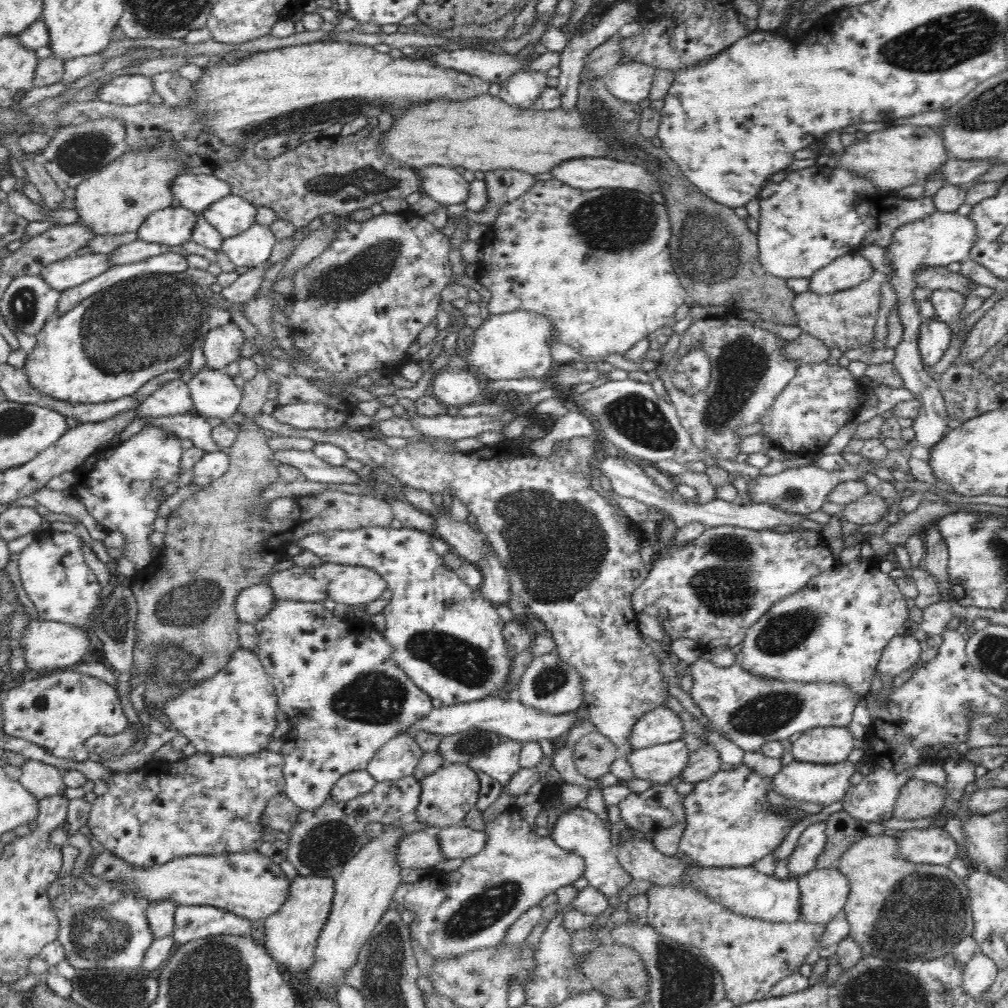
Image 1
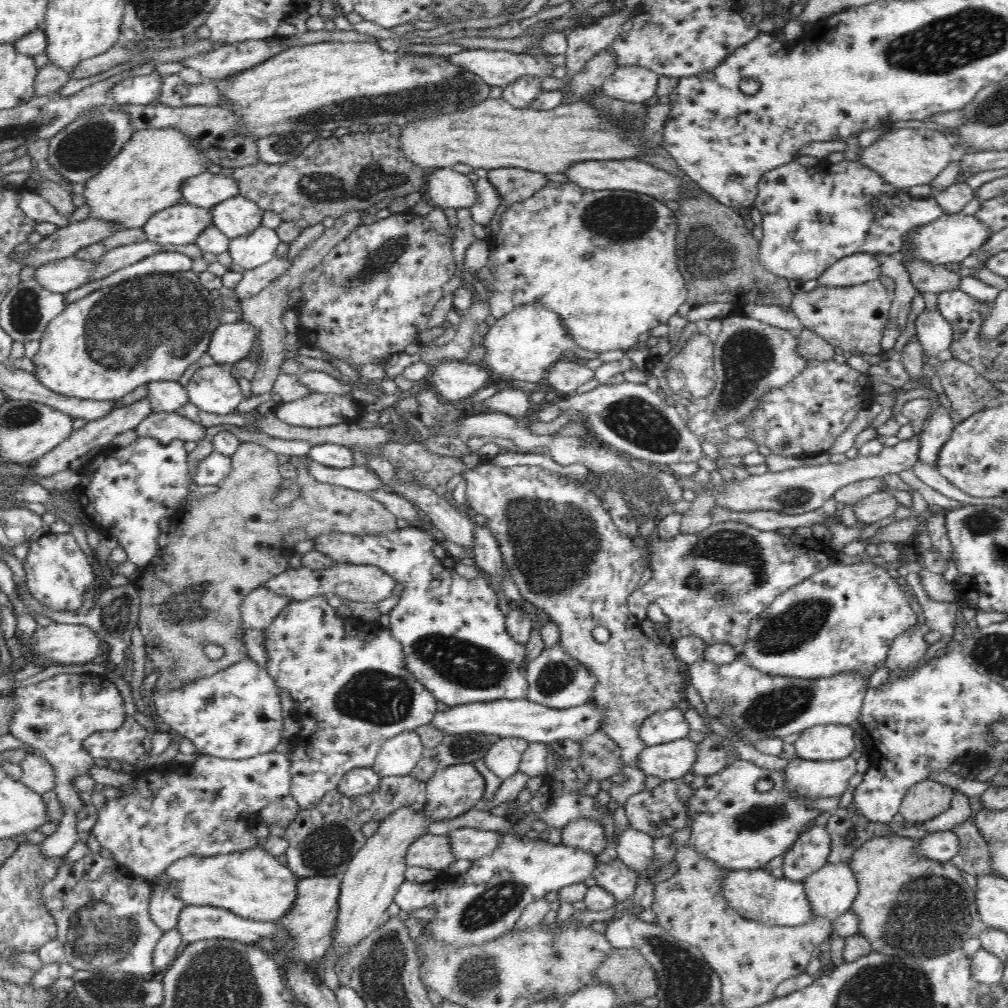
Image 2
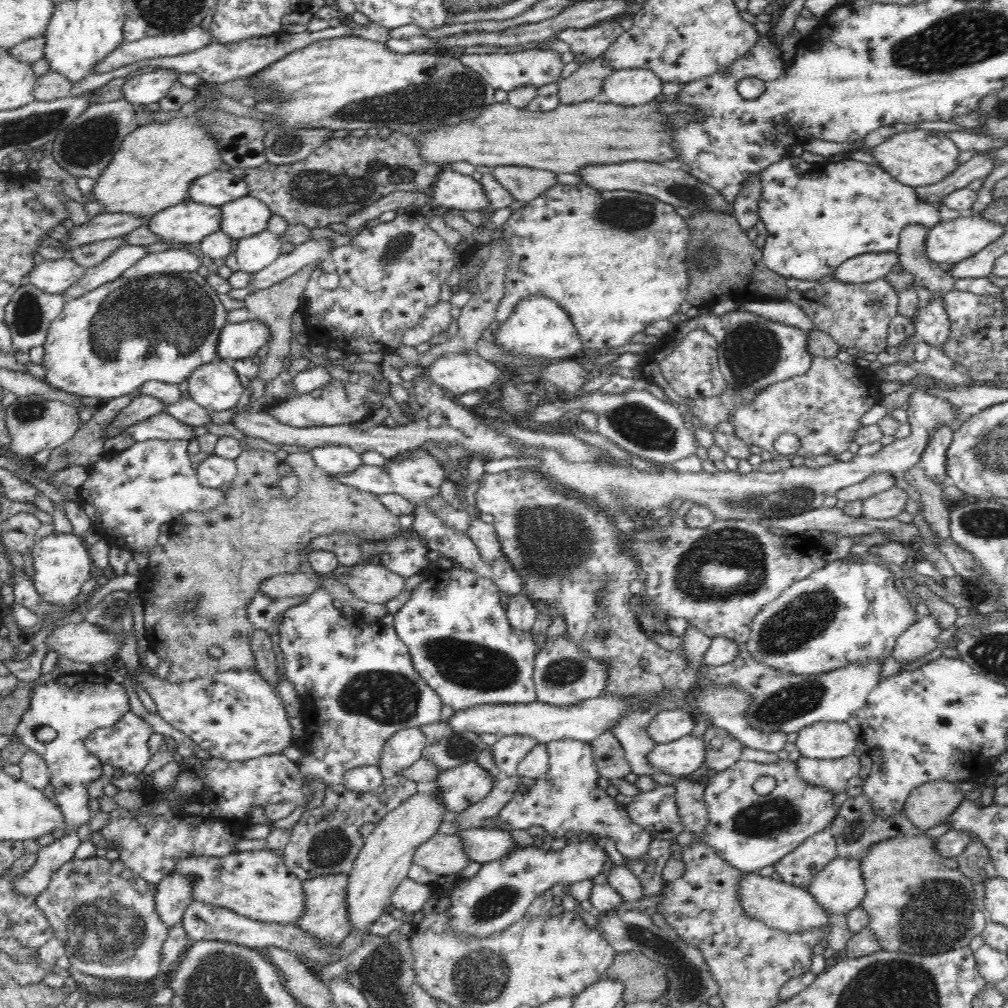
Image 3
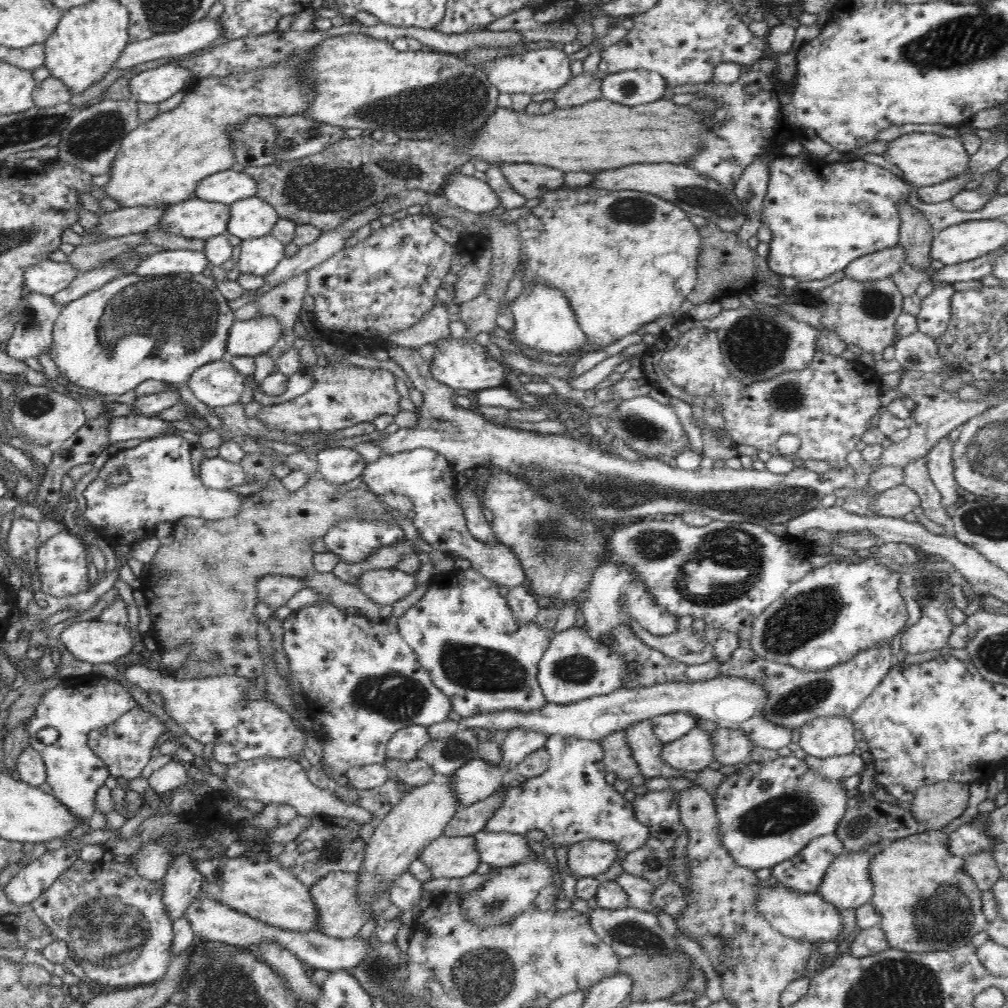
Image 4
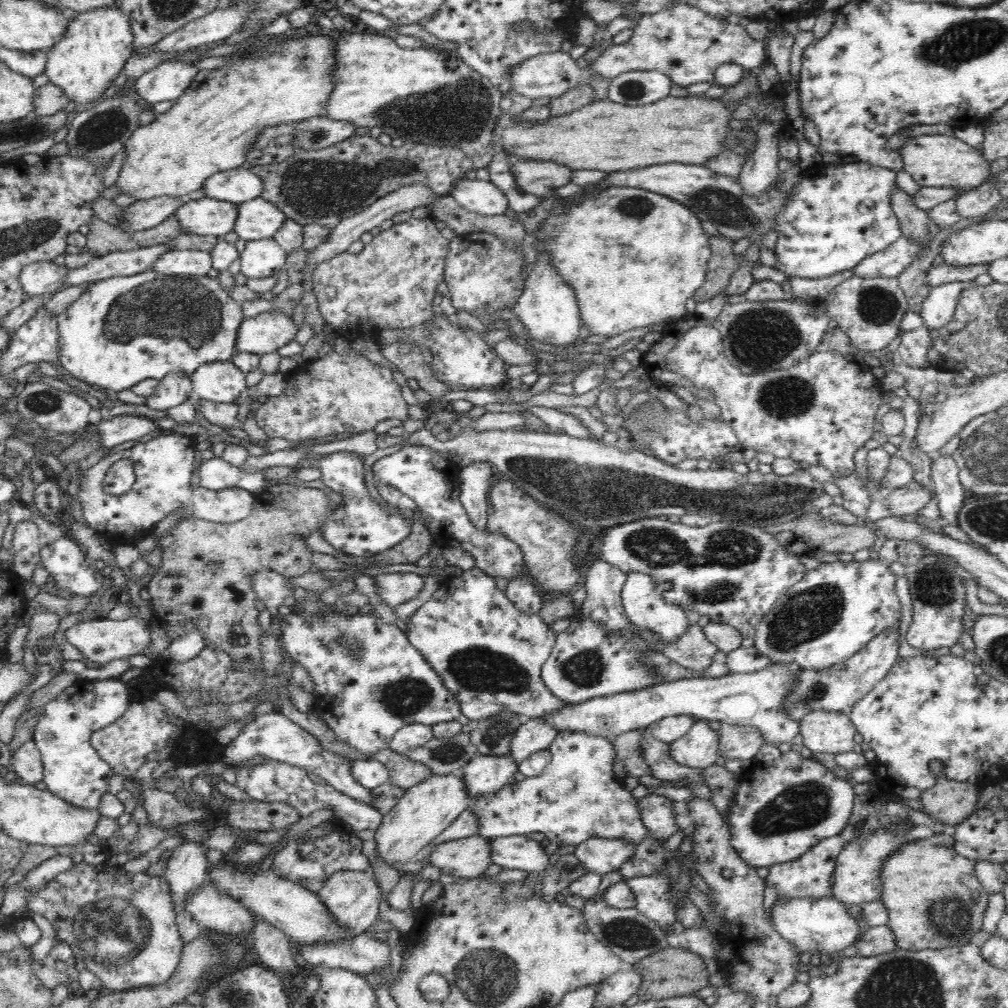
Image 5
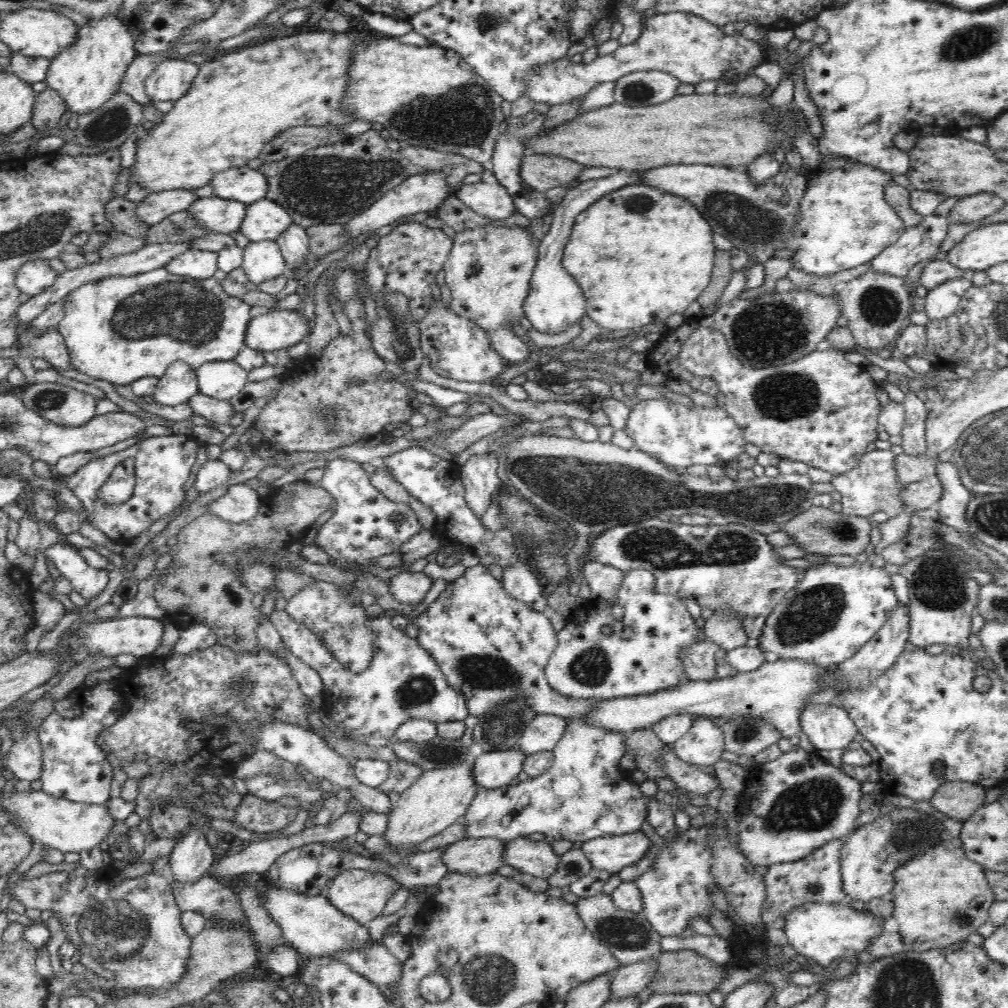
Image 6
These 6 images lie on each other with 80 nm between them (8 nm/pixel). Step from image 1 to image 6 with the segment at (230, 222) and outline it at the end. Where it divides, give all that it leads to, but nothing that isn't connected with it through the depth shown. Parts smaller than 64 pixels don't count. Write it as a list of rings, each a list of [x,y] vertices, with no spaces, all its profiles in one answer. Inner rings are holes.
[[[266,197],[247,204],[246,210],[238,231],[252,242],[275,241],[293,223],[289,212]]]

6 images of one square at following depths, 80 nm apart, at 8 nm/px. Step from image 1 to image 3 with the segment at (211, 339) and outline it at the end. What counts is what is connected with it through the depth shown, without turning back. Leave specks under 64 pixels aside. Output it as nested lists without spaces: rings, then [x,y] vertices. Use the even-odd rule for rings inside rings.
[[[258,320],[226,323],[219,334],[217,356],[234,361],[261,355],[260,349],[270,335],[268,326]]]

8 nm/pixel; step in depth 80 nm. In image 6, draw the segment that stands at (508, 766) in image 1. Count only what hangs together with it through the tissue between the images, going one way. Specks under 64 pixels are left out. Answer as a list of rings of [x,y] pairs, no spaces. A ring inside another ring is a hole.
[[[552,714],[536,715],[524,729],[516,747],[525,756],[542,751],[551,751],[561,739],[567,727],[567,719]]]

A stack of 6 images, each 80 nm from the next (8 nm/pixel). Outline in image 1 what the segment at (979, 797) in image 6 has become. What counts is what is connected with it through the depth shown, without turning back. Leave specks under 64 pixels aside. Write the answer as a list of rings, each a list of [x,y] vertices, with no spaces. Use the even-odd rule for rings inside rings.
[[[910,779],[903,787],[893,808],[894,818],[918,820],[939,815],[947,809],[946,788],[920,779]]]

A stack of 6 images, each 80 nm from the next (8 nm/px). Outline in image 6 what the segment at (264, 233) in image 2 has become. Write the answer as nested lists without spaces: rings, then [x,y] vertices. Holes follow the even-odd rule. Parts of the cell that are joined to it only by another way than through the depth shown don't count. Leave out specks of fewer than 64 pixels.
[[[250,241],[243,249],[243,263],[246,276],[254,284],[282,275],[286,259],[276,241]]]

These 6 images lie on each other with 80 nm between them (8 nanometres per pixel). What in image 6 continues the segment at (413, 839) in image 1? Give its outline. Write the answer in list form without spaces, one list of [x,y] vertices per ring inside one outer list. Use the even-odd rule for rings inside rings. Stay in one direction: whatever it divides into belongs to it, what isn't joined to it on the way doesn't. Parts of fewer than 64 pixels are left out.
[[[462,839],[445,847],[441,858],[452,872],[470,876],[497,872],[505,865],[503,852],[505,843],[500,839]]]

